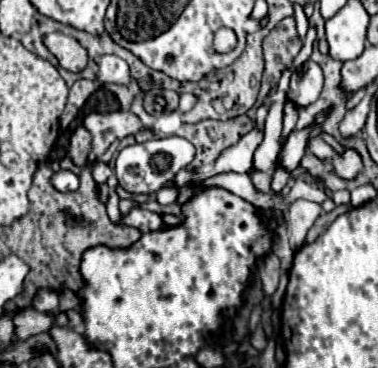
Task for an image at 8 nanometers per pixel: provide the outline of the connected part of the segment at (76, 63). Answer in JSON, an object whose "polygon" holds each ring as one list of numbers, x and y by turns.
{"polygon":[[50,33,44,39,48,51,60,61,60,67,72,73,80,73,88,65,88,51,74,39,62,33]]}

